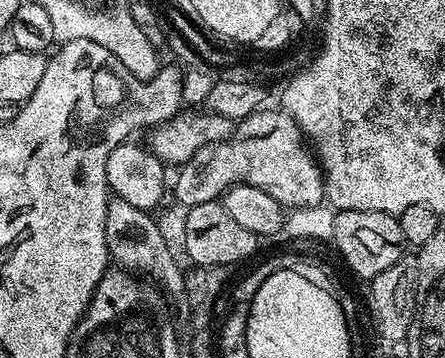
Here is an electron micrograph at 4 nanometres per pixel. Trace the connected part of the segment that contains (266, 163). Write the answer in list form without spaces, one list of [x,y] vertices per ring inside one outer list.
[[[261,108],[255,114],[239,119],[225,142],[206,144],[198,152],[194,152],[189,162],[179,167],[180,179],[176,182],[176,198],[181,202],[181,207],[187,208],[217,201],[231,186],[243,182],[254,188],[262,188],[262,192],[270,192],[270,196],[274,196],[274,200],[278,200],[285,208],[318,206],[325,201],[324,171],[321,170],[313,151],[306,145],[299,126],[287,112],[268,109]]]

